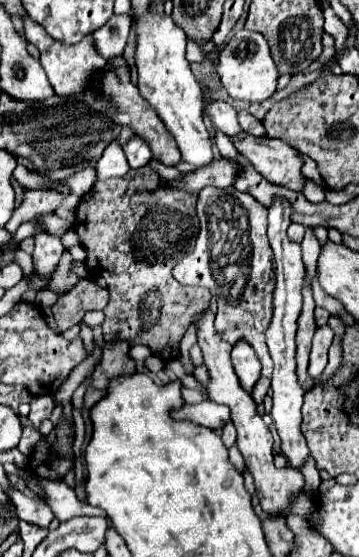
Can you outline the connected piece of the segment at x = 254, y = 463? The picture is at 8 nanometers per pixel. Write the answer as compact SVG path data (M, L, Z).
M205 309L203 313L199 313L193 319L193 325L197 327L197 343L203 351L205 357L205 365L209 367L209 375L211 375L211 383L207 385L209 391L209 399L221 405L227 405L231 409L231 421L237 429L237 447L245 459L245 465L249 469L249 473L255 479L255 487L257 487L257 497L261 501L263 513L267 515L277 515L277 513L289 513L289 499L291 495L299 493L303 489L303 475L295 473L295 469L277 469L273 465L273 437L267 429L267 425L263 423L261 417L257 417L255 413L255 401L247 391L241 391L241 385L237 385L237 375L233 371L231 365L231 345L225 343L215 327L213 327L213 311Z

